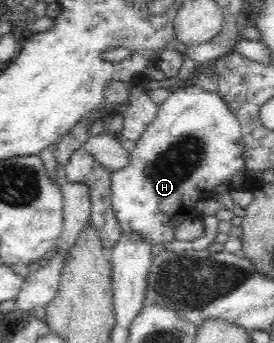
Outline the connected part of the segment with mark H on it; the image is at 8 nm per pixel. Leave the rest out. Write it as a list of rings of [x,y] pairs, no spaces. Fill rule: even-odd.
[[[193,84],[171,92],[159,106],[157,117],[136,141],[129,164],[111,173],[112,210],[121,232],[145,237],[151,247],[174,240],[174,230],[181,222],[202,218],[200,211],[195,212],[198,202],[212,197],[219,184],[229,185],[235,174],[245,172],[245,156],[239,119],[221,96]]]

